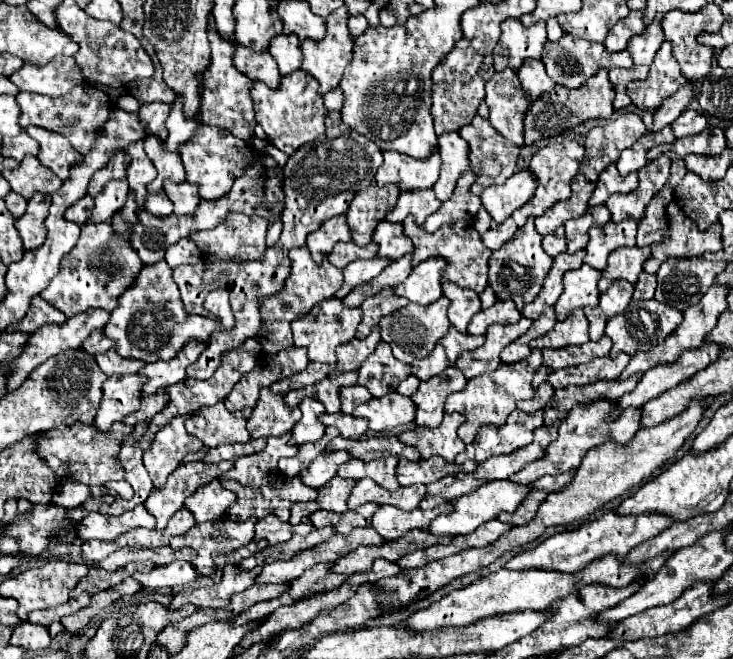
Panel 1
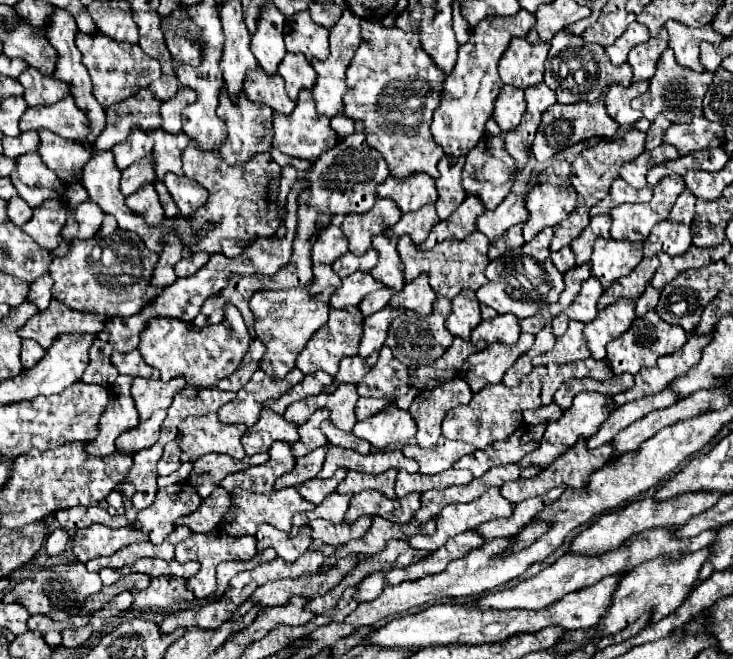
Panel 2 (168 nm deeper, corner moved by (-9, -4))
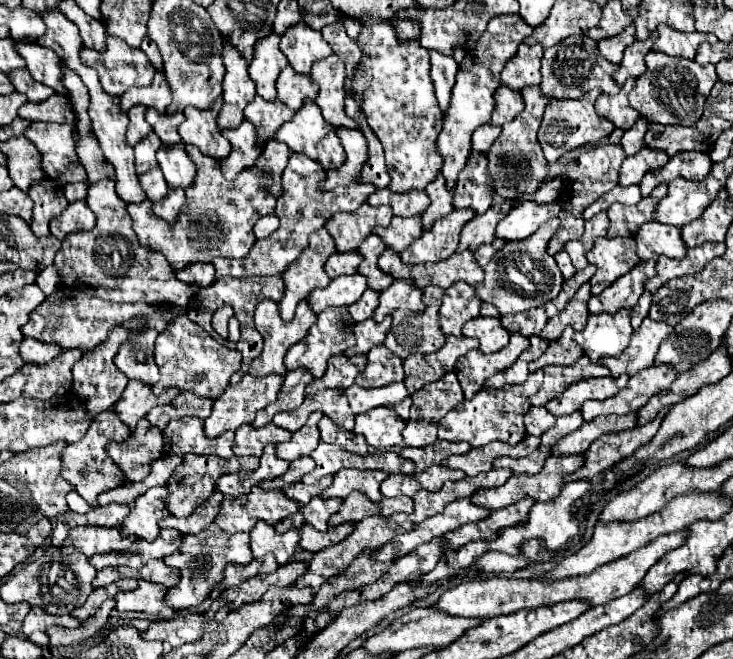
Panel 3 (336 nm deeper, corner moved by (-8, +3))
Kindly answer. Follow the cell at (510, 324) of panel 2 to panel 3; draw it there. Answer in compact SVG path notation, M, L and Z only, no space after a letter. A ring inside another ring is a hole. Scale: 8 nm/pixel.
M474 318L474 322L466 322L464 326L464 336L478 338L480 340L480 350L490 354L498 352L508 344L510 332L502 326L500 318Z

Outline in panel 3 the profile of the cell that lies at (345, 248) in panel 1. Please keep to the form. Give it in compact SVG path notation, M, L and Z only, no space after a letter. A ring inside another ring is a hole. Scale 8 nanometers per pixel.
M346 252L346 254L332 254L324 266L330 278L336 278L340 274L356 274L358 266L362 262L362 254L358 252Z

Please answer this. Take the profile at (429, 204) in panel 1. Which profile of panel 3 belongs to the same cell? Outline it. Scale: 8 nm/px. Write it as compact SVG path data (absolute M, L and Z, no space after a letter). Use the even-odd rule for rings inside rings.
M418 214L418 218L398 218L394 216L390 226L374 230L374 234L378 234L388 248L392 248L394 252L402 252L404 248L410 246L410 242L414 238L418 238L422 234L422 218Z

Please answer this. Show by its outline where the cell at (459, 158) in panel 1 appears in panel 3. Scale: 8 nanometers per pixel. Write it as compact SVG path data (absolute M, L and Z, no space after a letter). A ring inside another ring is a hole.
M434 180L432 184L426 186L426 194L430 196L430 206L426 208L426 212L422 214L422 222L424 222L424 230L428 230L438 218L450 214L454 210L452 204L452 190L446 188L446 180Z

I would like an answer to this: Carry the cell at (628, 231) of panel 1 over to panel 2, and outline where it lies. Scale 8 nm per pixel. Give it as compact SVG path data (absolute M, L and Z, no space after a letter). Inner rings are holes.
M599 239L593 245L591 273L601 281L603 289L609 289L619 277L629 275L643 259L643 245L629 241Z

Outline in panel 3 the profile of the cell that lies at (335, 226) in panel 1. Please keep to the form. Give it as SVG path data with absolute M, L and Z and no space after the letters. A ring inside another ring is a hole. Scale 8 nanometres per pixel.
M320 228L310 234L310 244L294 262L294 266L288 266L282 272L286 294L280 300L280 316L284 322L290 322L294 318L298 302L304 300L314 288L324 288L330 284L330 276L324 272L324 264L334 252L334 240L330 238L328 230Z

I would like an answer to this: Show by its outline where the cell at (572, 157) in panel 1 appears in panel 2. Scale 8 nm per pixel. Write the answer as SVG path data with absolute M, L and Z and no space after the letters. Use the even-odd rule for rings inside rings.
M553 161L541 175L539 175L539 185L535 185L529 191L527 197L527 211L529 211L529 219L523 225L523 237L525 243L529 243L541 229L545 227L555 227L559 225L563 219L567 219L575 207L575 189L571 189L569 183L569 175L571 175L571 163L567 161Z

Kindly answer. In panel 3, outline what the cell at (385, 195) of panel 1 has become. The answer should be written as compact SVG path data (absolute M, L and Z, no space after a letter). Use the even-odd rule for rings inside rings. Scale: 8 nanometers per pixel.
M364 202L354 214L334 214L326 222L326 230L334 236L338 252L352 252L376 226L388 226L392 216L390 206L370 206Z

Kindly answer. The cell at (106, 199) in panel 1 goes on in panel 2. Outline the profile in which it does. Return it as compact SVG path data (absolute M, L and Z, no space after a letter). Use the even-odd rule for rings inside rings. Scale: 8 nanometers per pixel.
M143 157L143 159L135 161L133 165L129 165L123 171L121 191L127 197L127 195L135 193L137 189L141 189L143 185L153 183L153 181L157 181L157 177L155 177L155 161L153 161L153 157Z

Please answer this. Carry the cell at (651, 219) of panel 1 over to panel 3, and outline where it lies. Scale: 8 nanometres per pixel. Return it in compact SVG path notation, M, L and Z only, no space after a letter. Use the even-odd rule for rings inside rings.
M654 220L638 228L636 244L640 260L654 260L662 254L668 258L682 258L686 254L686 244L682 242L680 228L666 226Z

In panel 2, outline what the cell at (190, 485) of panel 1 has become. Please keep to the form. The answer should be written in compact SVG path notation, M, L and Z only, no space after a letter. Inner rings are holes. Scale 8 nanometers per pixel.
M187 483L161 487L153 505L137 515L135 529L147 533L151 543L163 543L165 537L175 529L175 519L193 513L201 501L203 499Z

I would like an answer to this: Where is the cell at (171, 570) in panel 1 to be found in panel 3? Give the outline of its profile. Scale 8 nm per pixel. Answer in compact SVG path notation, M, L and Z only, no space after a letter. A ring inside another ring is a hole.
M140 580L136 590L116 594L116 610L118 612L146 612L154 616L154 620L170 618L172 610L166 606L164 598L166 598L166 586Z

